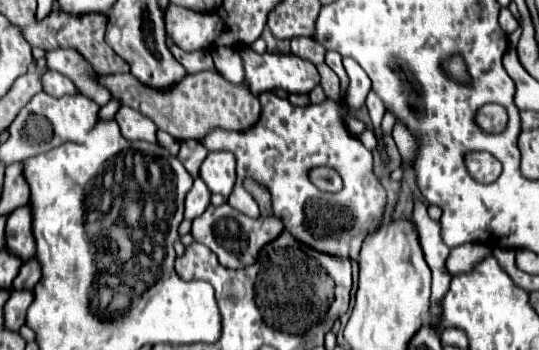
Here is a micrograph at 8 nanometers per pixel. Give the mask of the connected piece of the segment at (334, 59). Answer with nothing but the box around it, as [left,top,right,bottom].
[325,50,349,102]

